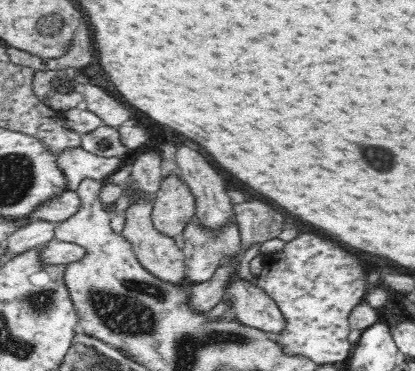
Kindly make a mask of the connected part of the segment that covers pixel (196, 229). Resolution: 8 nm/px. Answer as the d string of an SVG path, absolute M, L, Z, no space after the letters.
M192 219L183 230L185 272L191 284L209 280L220 266L223 255L241 252L241 233L231 220L221 230L207 230Z

